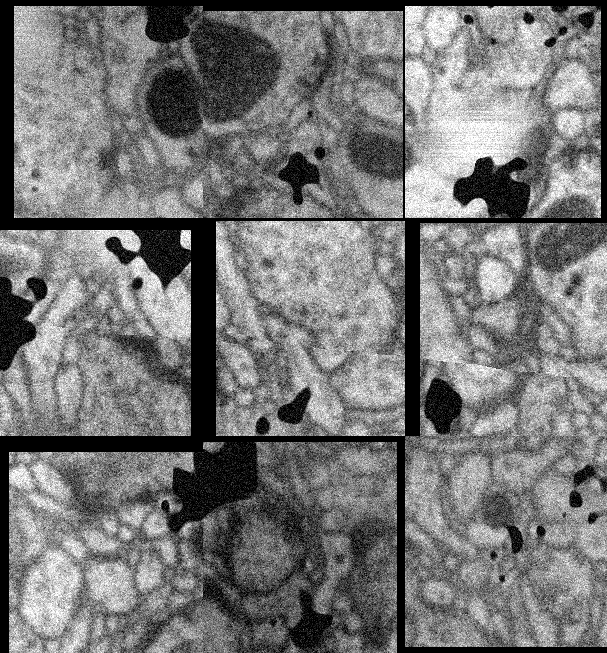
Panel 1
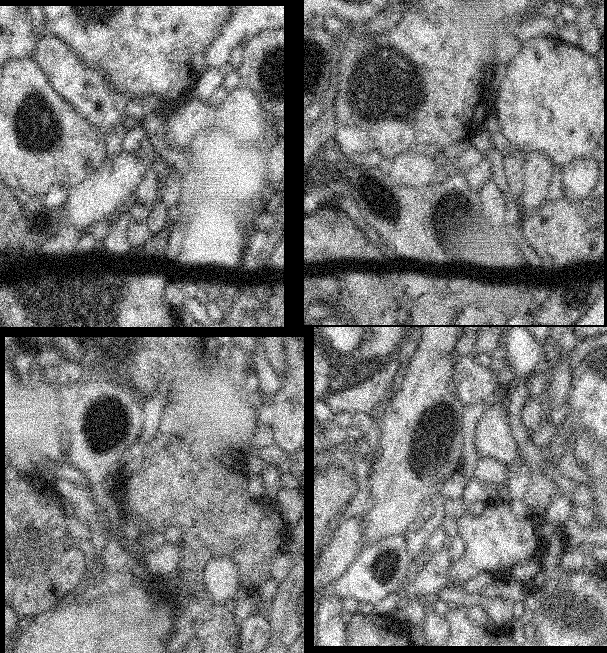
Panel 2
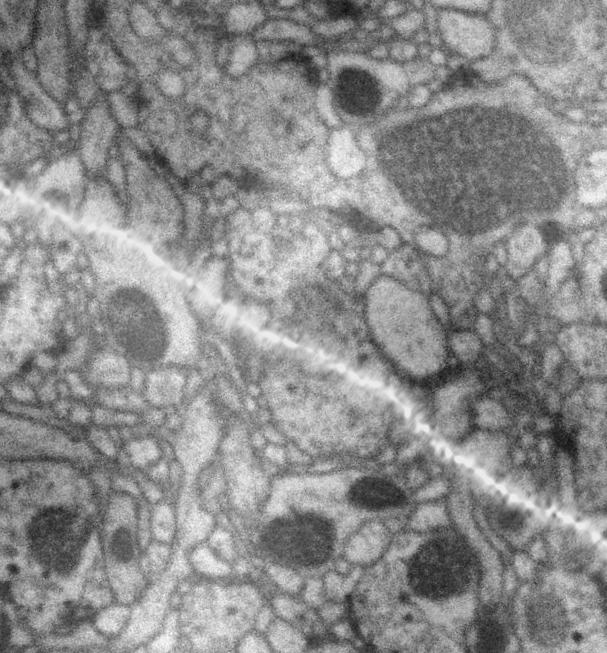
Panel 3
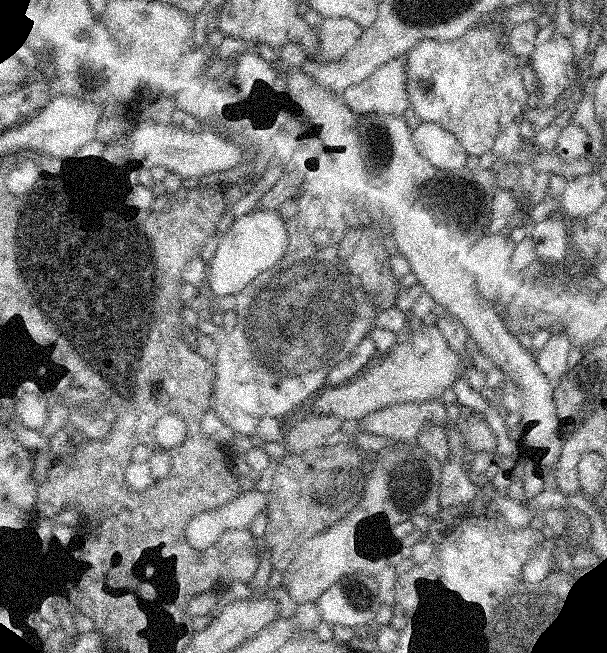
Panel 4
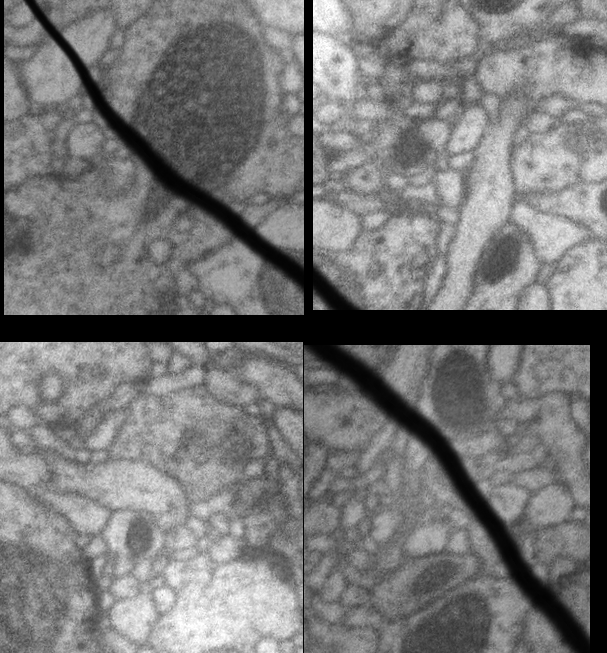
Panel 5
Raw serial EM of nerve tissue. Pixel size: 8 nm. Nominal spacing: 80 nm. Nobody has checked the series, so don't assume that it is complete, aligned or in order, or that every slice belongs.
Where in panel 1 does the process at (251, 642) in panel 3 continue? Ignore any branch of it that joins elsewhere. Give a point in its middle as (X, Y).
(441, 22)

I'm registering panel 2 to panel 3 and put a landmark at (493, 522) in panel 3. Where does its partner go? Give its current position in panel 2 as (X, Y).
(318, 72)

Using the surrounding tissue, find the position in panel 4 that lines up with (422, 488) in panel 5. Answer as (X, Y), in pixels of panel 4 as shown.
(512, 346)

